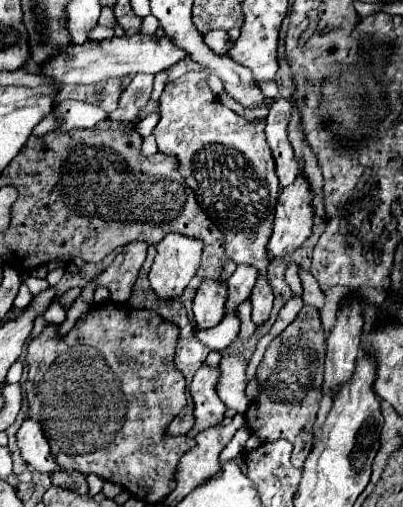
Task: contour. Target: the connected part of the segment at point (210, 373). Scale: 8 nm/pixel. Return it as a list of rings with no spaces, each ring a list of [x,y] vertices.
[[[202,364],[200,370],[194,374],[190,394],[194,398],[194,430],[204,430],[216,426],[224,420],[226,406],[222,406],[218,394],[214,394],[214,382],[218,380],[218,368]]]

